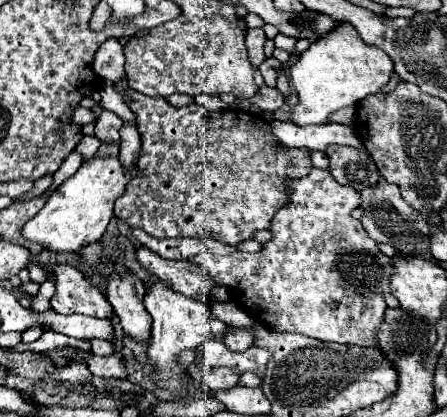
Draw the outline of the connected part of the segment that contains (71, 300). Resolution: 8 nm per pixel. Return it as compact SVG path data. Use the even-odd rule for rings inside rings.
M57 263L53 267L55 275L55 295L51 297L51 309L57 313L81 313L91 317L111 319L113 307L107 303L101 289L91 285L85 275L67 265Z

